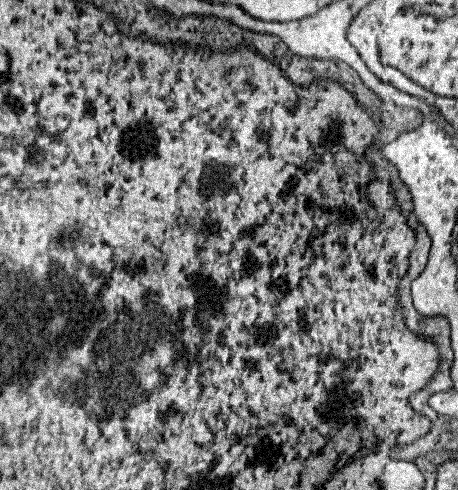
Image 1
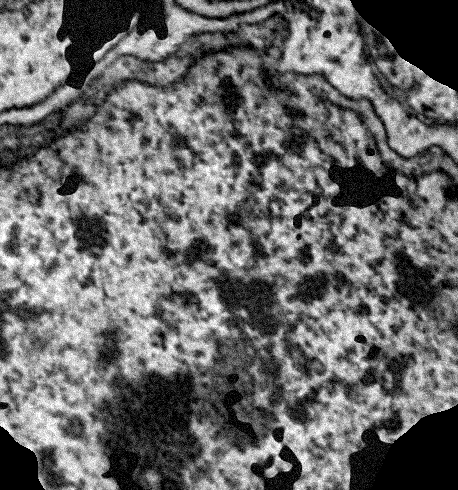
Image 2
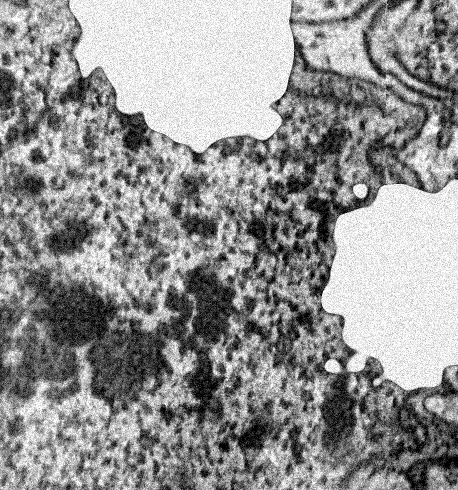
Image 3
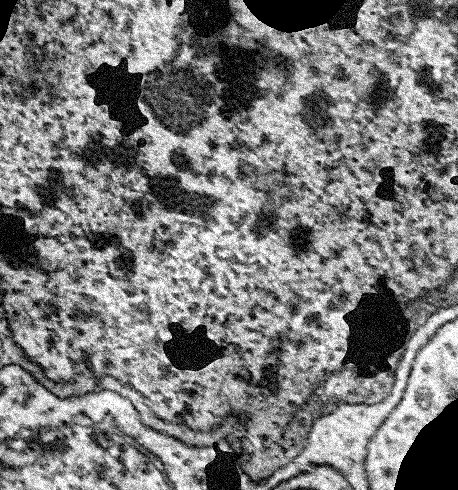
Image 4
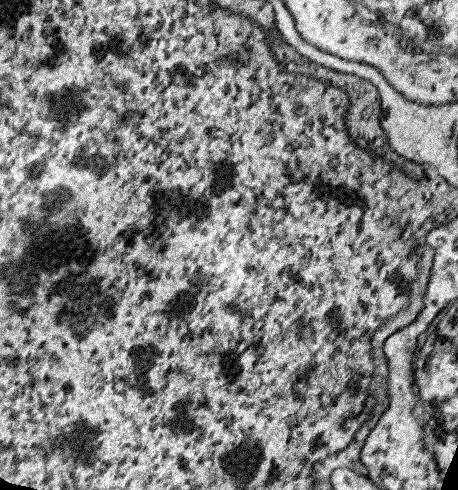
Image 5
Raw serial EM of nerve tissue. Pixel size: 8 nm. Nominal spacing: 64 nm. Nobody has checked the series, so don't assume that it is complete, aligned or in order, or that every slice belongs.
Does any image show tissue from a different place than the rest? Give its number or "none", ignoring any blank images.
none

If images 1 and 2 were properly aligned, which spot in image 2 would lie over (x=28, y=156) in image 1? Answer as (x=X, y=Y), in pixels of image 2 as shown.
(x=22, y=318)

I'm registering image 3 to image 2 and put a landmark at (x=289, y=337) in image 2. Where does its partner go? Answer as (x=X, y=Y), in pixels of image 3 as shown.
(x=210, y=353)

